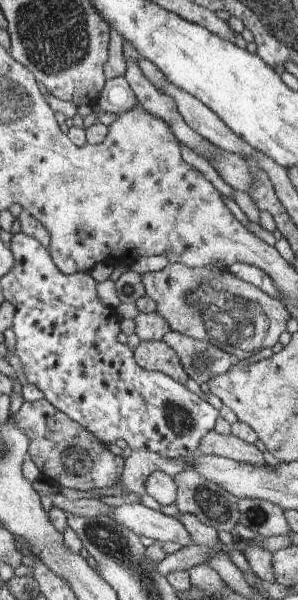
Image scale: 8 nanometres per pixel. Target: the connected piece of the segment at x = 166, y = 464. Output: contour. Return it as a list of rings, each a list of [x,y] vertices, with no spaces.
[[[139,450],[127,458],[126,471],[123,472],[122,480],[111,487],[117,487],[123,492],[129,491],[141,496],[146,493],[146,479],[154,471],[164,471],[174,476],[187,466],[181,458],[164,458],[149,450]]]

